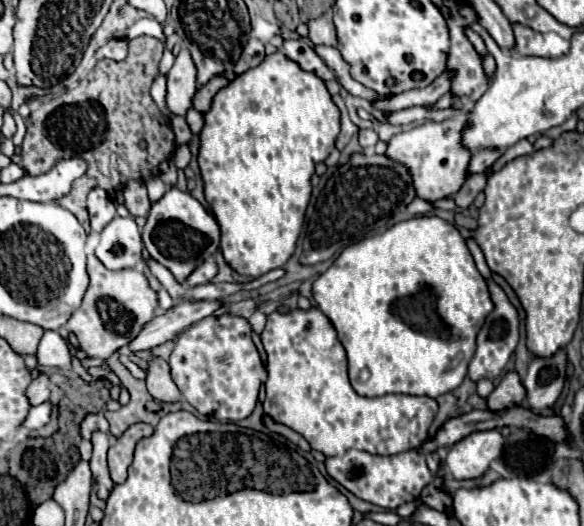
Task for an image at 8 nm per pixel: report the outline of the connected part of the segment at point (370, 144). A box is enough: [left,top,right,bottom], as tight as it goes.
[359,129,377,149]

